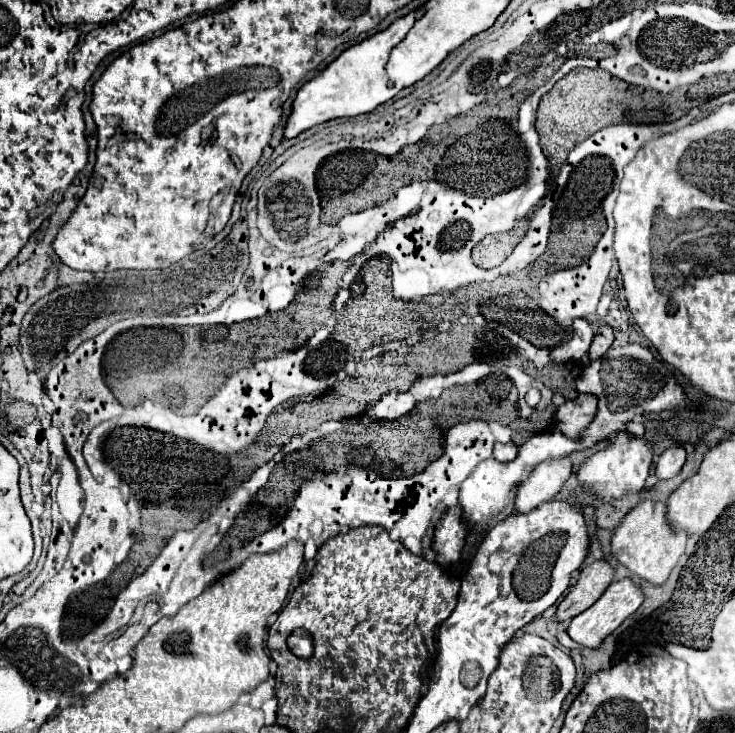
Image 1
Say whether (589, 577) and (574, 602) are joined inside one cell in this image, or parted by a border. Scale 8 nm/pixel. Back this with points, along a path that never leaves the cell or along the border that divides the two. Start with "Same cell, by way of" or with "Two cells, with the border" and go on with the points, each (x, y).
Same cell, by way of (577, 590)

